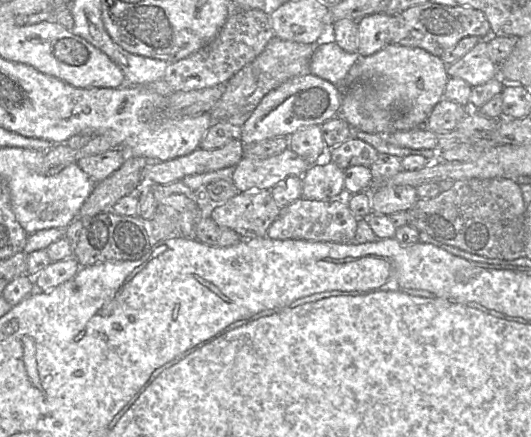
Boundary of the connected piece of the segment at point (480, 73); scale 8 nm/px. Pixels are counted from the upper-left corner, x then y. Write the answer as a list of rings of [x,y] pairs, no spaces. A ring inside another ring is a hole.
[[[480,40],[468,53],[447,66],[449,77],[465,80],[471,87],[482,85],[499,76],[499,64],[494,63],[487,49],[487,40]]]

